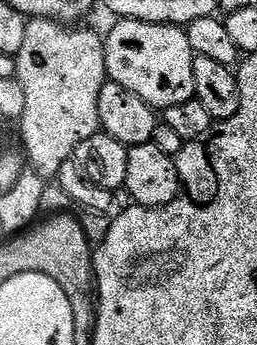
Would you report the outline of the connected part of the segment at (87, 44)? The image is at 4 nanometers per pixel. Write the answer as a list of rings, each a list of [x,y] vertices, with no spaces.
[[[30,19],[24,33],[24,45],[16,56],[16,78],[24,85],[24,113],[20,120],[20,146],[30,160],[30,166],[43,180],[50,181],[62,171],[62,166],[73,160],[78,146],[88,137],[99,134],[100,89],[108,81],[104,39],[94,31],[85,31],[82,25],[58,23],[55,19]]]

